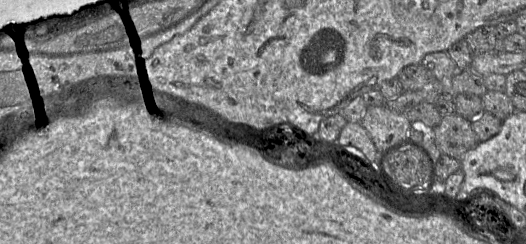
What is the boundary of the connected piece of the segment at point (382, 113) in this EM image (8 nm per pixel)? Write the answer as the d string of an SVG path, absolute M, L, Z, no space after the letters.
M386 105L367 106L360 123L381 153L385 153L396 142L408 138L411 127L404 113L393 111Z

